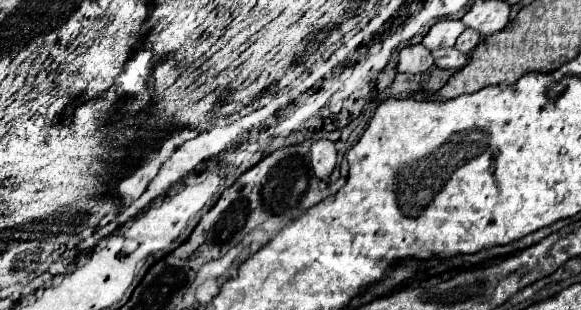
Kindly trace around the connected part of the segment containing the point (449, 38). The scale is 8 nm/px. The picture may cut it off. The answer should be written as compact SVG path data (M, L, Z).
M443 20L437 22L427 36L423 38L423 46L429 50L437 50L437 48L451 48L455 46L455 40L459 38L459 34L465 30L465 24L461 20Z

